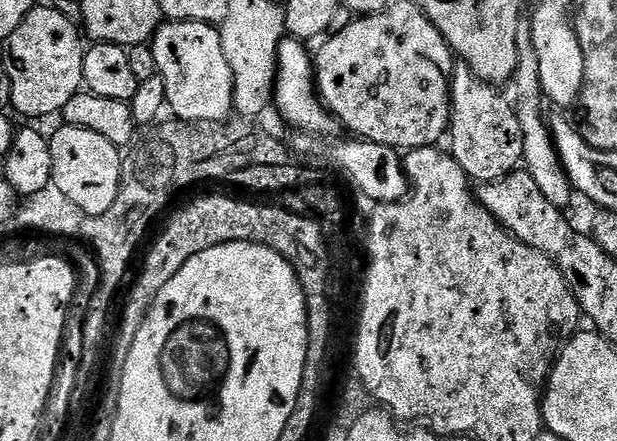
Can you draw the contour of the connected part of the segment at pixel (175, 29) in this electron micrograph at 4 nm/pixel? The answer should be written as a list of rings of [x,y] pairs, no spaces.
[[[172,20],[160,23],[159,29],[149,41],[149,47],[158,76],[164,80],[166,107],[171,107],[170,115],[176,120],[185,120],[189,124],[211,126],[227,115],[232,115],[231,87],[233,78],[229,66],[225,62],[225,54],[221,50],[219,29],[213,24],[202,24],[192,20]]]

